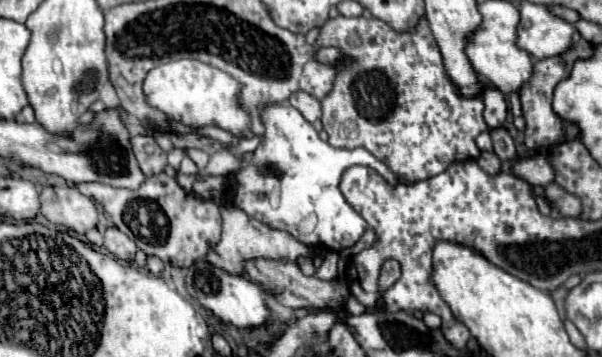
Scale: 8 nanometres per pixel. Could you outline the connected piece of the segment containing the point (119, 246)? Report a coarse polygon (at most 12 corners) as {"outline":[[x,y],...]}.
{"outline":[[120,229],[104,231],[104,247],[122,261],[132,261],[134,241]]}

